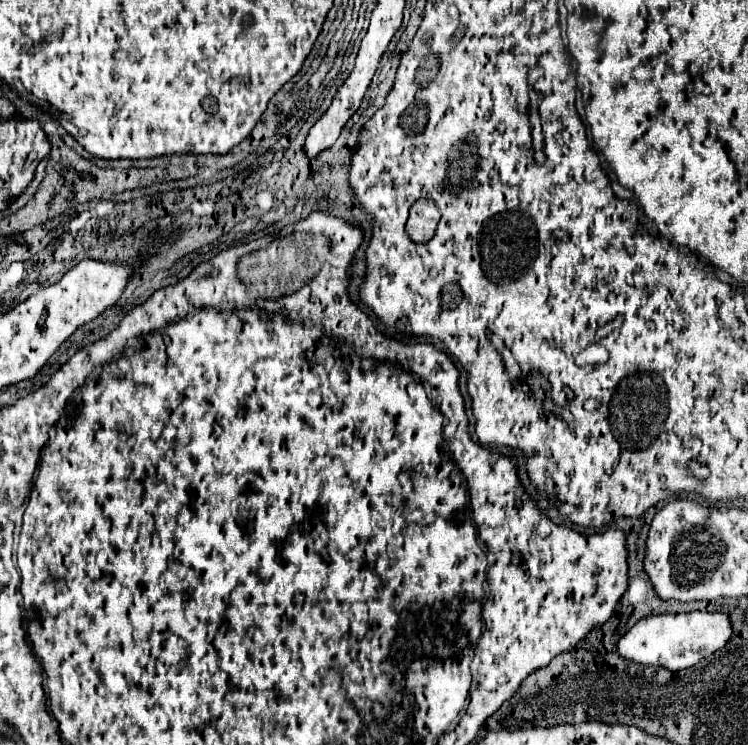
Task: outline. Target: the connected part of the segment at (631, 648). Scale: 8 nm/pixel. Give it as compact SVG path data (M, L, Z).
M694 611L694 613L678 613L678 615L652 615L640 619L624 637L616 643L618 657L626 661L634 661L638 665L656 665L668 671L682 671L694 667L714 651L722 649L732 635L732 627L728 615L724 613L708 613L708 611Z

